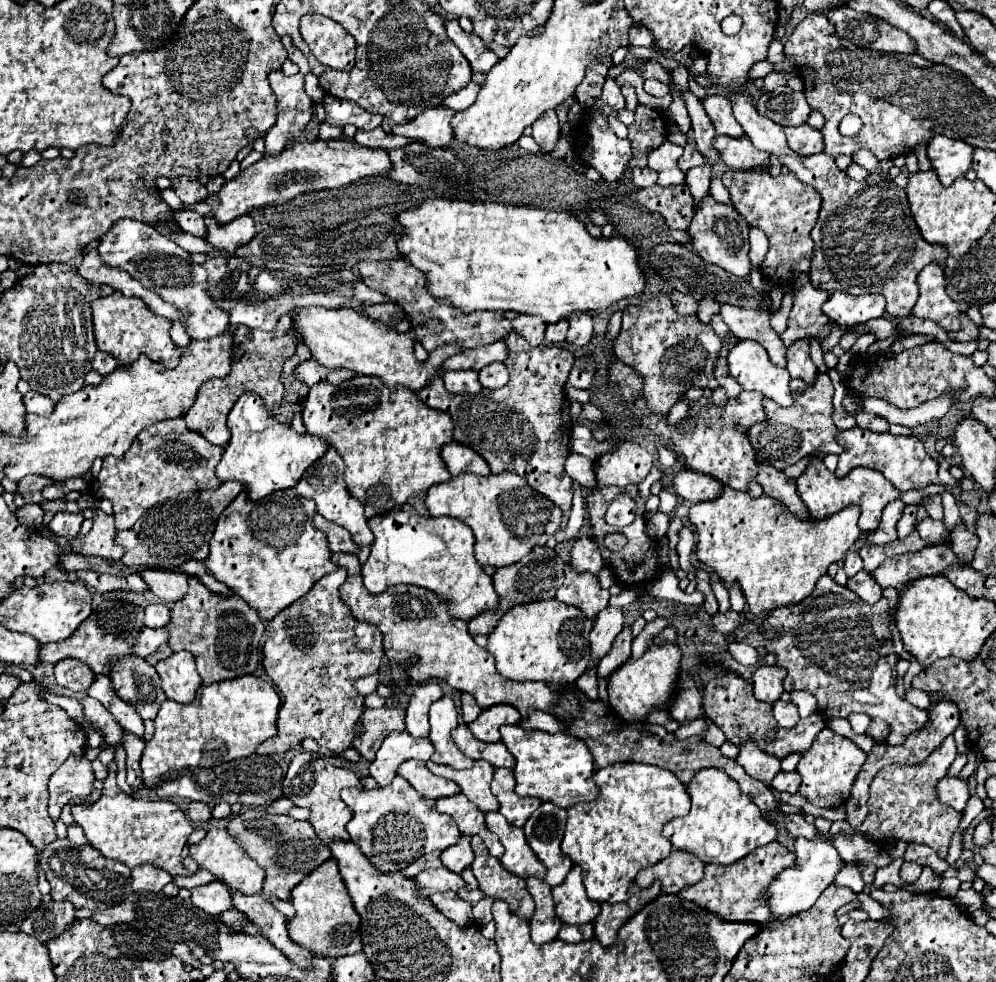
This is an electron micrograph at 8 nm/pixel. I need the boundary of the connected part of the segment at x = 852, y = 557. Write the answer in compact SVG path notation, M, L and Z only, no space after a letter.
M849 551L845 555L845 561L843 561L843 567L845 567L845 573L847 577L855 577L861 569L863 569L863 563L861 563L861 557L857 551Z

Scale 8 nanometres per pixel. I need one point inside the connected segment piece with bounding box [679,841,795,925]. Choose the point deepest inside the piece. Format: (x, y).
(734, 892)

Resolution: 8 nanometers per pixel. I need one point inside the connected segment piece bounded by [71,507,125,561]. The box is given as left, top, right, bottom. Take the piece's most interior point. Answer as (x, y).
(99, 541)

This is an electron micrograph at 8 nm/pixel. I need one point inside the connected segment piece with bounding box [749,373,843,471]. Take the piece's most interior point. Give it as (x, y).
(806, 428)

